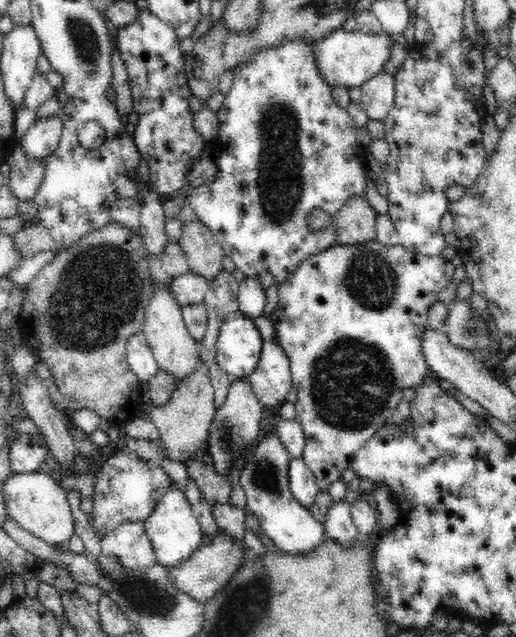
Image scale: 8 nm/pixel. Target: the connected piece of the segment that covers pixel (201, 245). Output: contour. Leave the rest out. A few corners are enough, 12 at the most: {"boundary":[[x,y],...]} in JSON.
{"boundary":[[195,215],[177,243],[189,271],[211,283],[221,272],[223,246]]}

